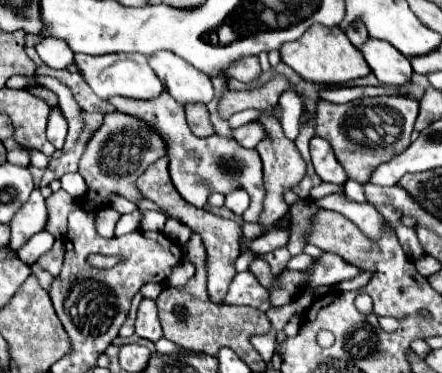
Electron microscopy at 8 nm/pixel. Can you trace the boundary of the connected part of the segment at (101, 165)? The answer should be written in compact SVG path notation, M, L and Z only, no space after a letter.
M119 111L105 115L103 125L97 129L97 133L91 137L81 163L79 163L79 173L87 181L87 193L83 197L71 197L67 191L57 191L47 197L47 207L49 207L49 223L47 231L55 239L63 239L67 231L67 215L81 207L85 211L101 211L111 207L111 195L125 197L133 203L141 203L143 195L137 191L137 177L147 169L149 163L157 161L159 157L165 155L165 143L161 137L141 123L139 119L133 119L129 115L123 115Z

